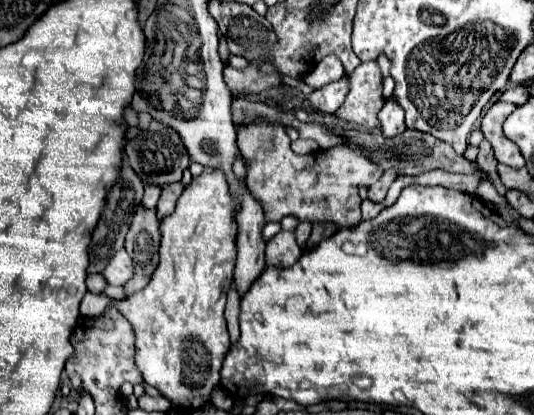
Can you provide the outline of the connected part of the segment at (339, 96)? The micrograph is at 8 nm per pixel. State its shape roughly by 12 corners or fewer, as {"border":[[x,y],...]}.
{"border":[[345,78],[309,94],[319,112],[333,114],[343,104]]}

